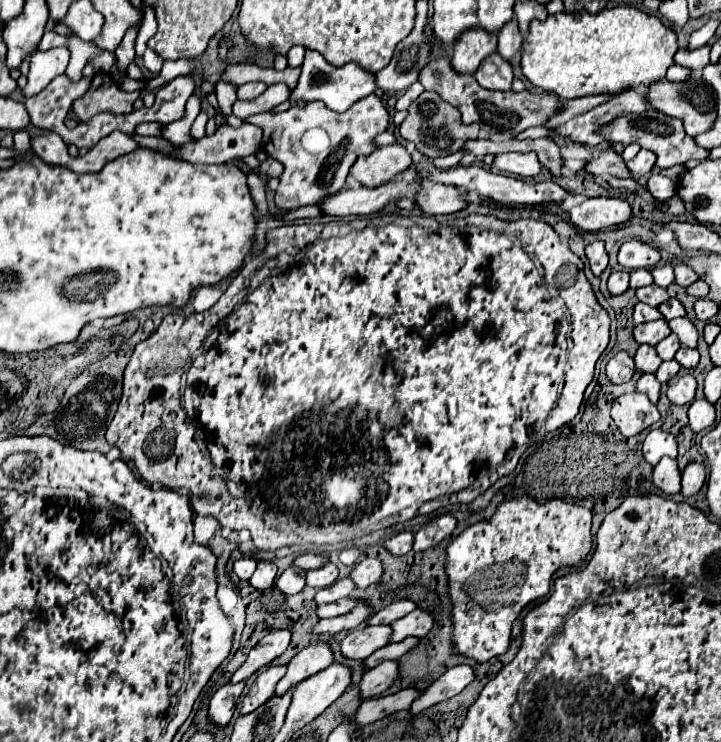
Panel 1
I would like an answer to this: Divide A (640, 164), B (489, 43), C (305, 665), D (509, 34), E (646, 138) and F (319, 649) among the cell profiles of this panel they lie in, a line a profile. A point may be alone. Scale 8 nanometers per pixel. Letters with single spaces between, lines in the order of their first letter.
A
B
C F
D
E

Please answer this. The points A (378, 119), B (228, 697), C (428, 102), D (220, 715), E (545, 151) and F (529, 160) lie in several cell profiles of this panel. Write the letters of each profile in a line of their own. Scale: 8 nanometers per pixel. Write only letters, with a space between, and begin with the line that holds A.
A
B D
C
E
F

